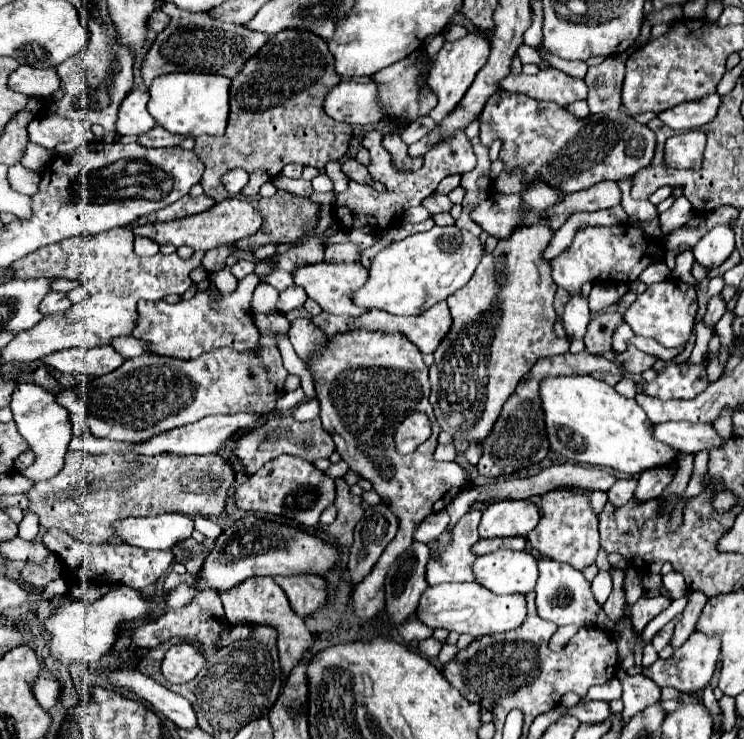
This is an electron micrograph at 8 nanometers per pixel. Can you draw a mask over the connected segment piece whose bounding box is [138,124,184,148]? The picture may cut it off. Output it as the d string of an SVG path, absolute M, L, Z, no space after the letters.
M156 124L152 130L148 130L146 134L138 136L138 144L146 146L146 148L160 148L160 146L176 146L180 140L184 140L184 136L174 136L170 132L166 132L160 124Z

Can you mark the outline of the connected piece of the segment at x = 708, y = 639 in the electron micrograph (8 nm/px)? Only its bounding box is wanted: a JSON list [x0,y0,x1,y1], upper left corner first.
[642,630,720,692]

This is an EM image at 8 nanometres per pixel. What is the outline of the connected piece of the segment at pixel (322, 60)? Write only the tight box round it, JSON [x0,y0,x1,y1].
[194,30,352,200]

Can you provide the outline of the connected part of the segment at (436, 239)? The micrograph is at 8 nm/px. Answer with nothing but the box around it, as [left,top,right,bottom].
[352,226,482,314]

